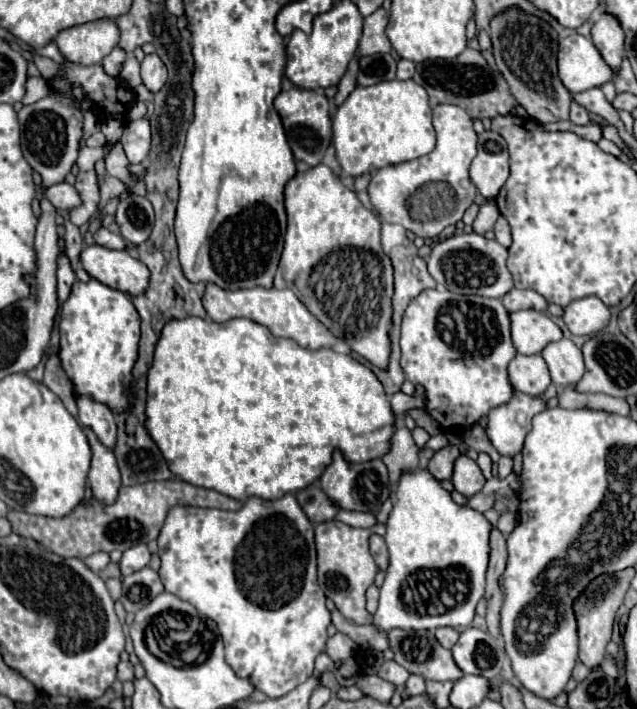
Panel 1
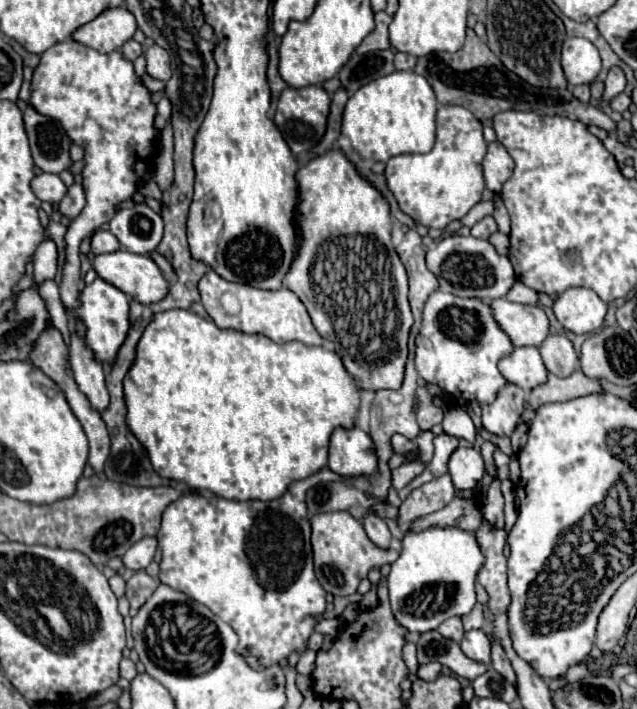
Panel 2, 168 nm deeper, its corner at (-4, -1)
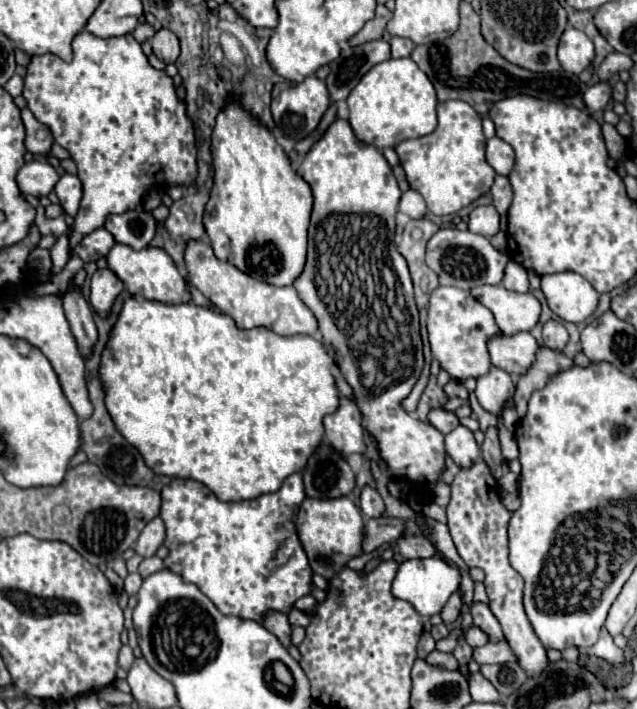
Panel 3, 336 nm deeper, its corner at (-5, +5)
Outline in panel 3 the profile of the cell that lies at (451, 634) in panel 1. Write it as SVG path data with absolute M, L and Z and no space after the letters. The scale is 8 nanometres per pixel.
M456 592L456 594L452 594L452 598L448 598L448 602L444 604L444 610L440 612L444 624L454 622L454 620L460 616L460 608L462 608L462 598L460 598L460 594Z

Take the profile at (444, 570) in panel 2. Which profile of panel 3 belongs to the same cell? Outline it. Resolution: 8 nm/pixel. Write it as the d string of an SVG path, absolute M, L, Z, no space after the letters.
M440 556L426 558L426 560L406 560L400 564L398 574L392 584L392 594L400 600L410 602L422 616L434 616L440 614L442 606L450 598L452 592L460 590L460 574L454 566L450 566Z

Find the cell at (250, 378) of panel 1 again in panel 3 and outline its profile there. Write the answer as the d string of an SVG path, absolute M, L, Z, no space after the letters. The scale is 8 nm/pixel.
M130 296L124 300L118 320L108 334L106 348L102 350L102 356L100 356L98 378L104 386L104 404L116 430L120 430L120 434L124 434L124 438L132 442L136 450L140 450L146 466L152 472L164 474L164 476L198 480L206 484L222 502L238 502L238 500L258 498L260 494L276 492L282 486L284 478L288 478L294 472L300 472L306 466L310 454L322 440L322 434L324 434L322 418L338 408L338 388L334 384L334 376L330 370L332 370L332 356L326 352L322 342L314 340L312 336L304 336L304 334L278 336L268 328L240 330L228 314L208 310L192 302L176 306L176 304L162 304L162 302Z

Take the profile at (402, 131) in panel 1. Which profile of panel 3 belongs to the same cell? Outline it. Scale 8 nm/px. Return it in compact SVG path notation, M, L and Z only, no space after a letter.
M390 58L376 64L362 76L346 102L350 106L348 120L356 138L374 144L376 148L388 148L408 138L420 138L436 128L436 90L412 58Z

